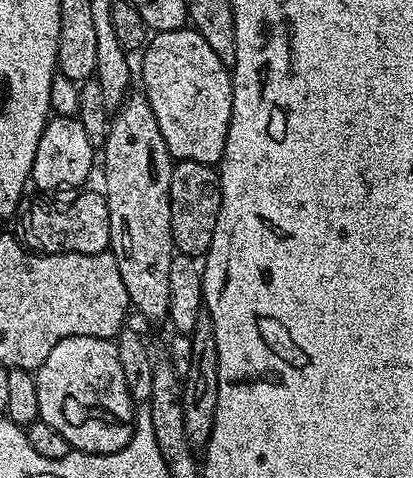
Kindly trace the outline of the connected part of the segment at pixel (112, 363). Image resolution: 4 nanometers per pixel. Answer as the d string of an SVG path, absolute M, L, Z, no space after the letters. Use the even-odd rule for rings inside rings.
M106 337L62 339L62 343L58 343L54 351L46 355L46 363L42 363L42 367L35 370L34 376L38 387L39 420L50 423L50 427L54 427L54 431L58 431L58 435L62 435L62 439L66 439L73 450L81 453L99 453L102 447L106 447L107 452L117 453L130 443L134 424L131 412L121 415L120 433L116 433L116 408L126 401L126 394L115 340Z

